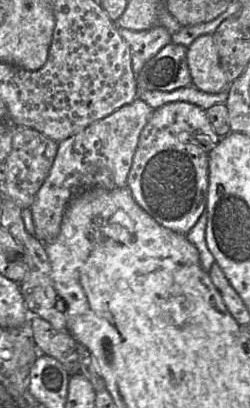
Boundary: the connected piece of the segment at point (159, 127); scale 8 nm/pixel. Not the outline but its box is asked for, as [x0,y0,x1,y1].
[127,102,220,235]

